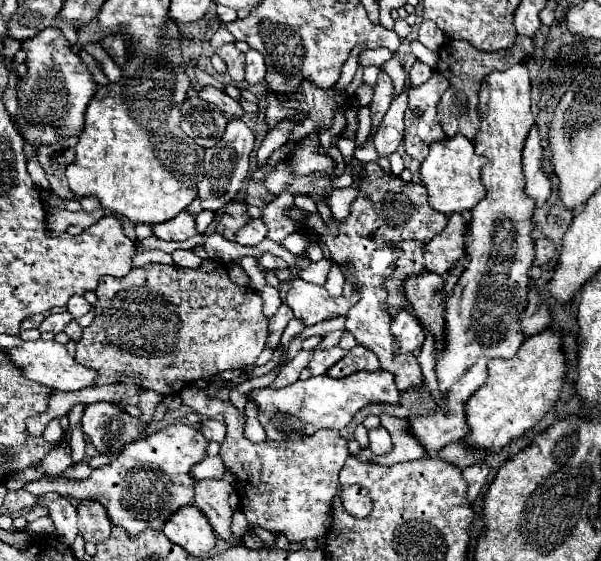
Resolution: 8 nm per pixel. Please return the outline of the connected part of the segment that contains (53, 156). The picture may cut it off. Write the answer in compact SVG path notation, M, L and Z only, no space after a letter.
M67 137L67 139L53 143L53 145L41 145L39 155L37 155L41 167L47 173L51 189L63 199L75 197L69 191L67 179L65 179L65 167L75 161L75 145L77 145L77 137Z

